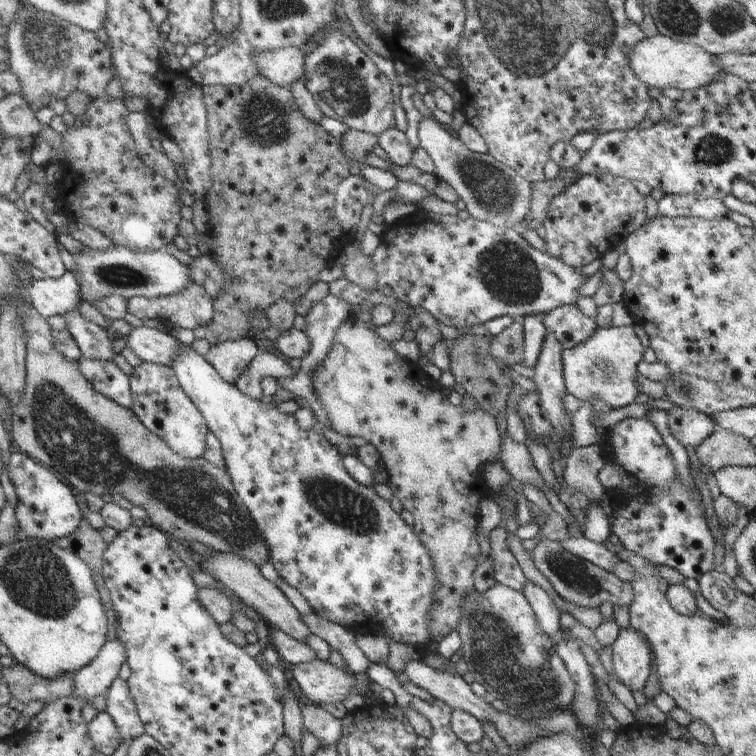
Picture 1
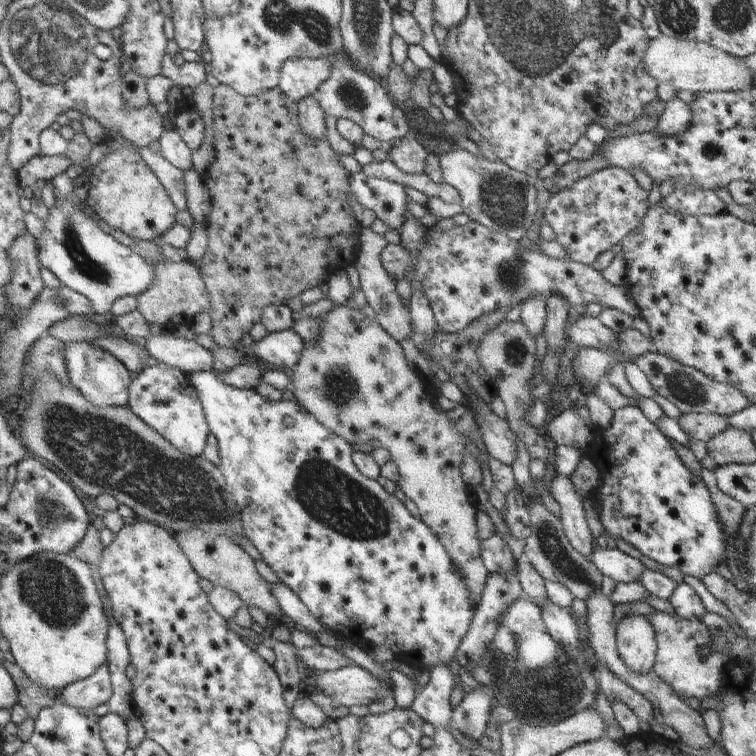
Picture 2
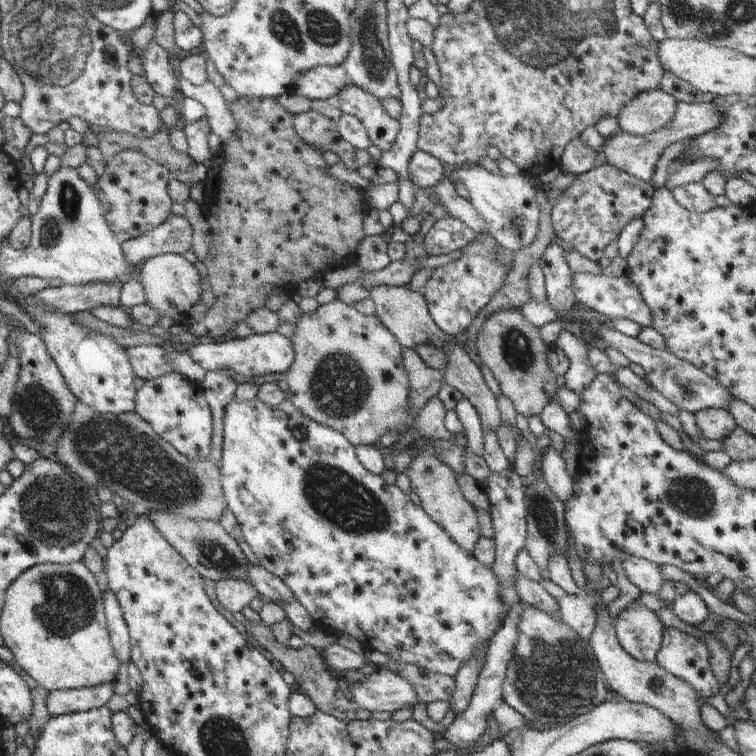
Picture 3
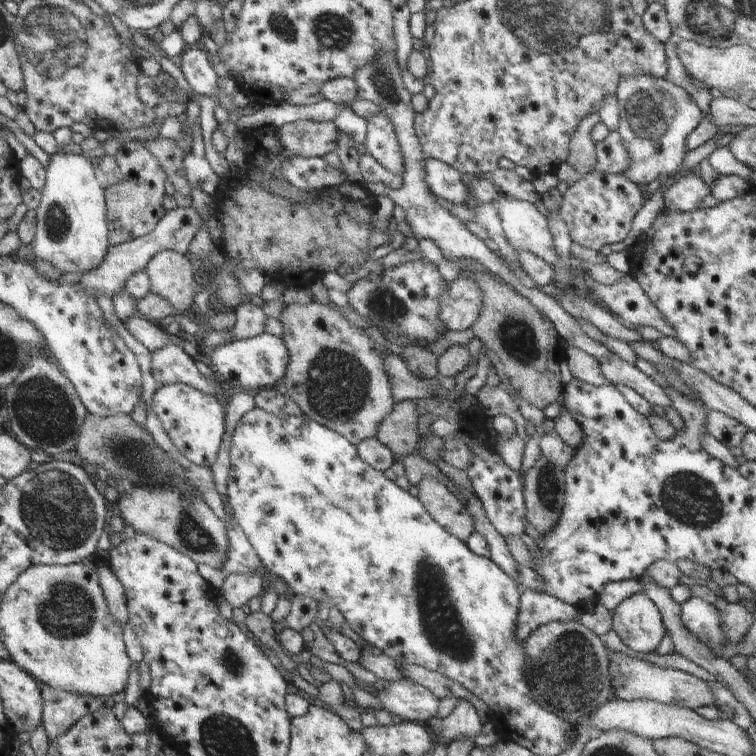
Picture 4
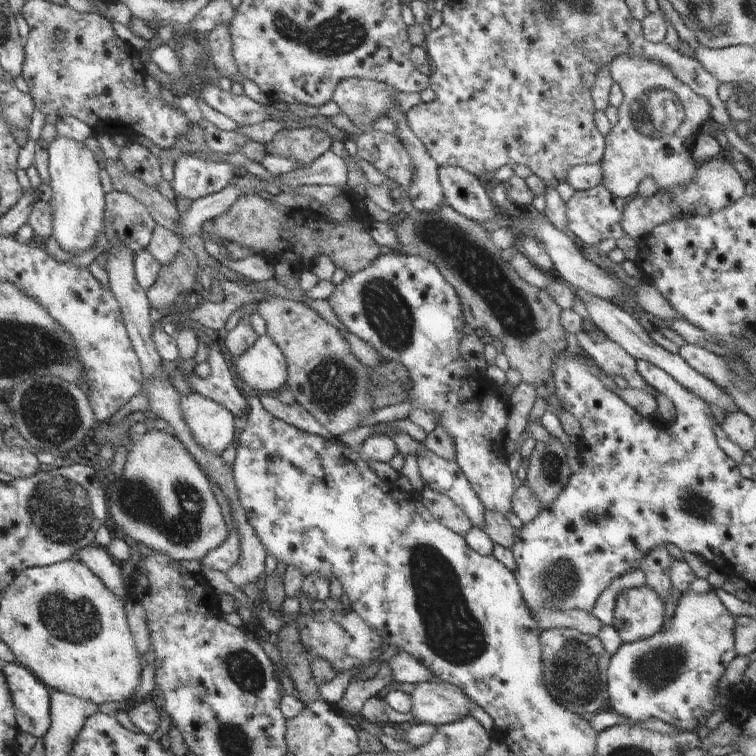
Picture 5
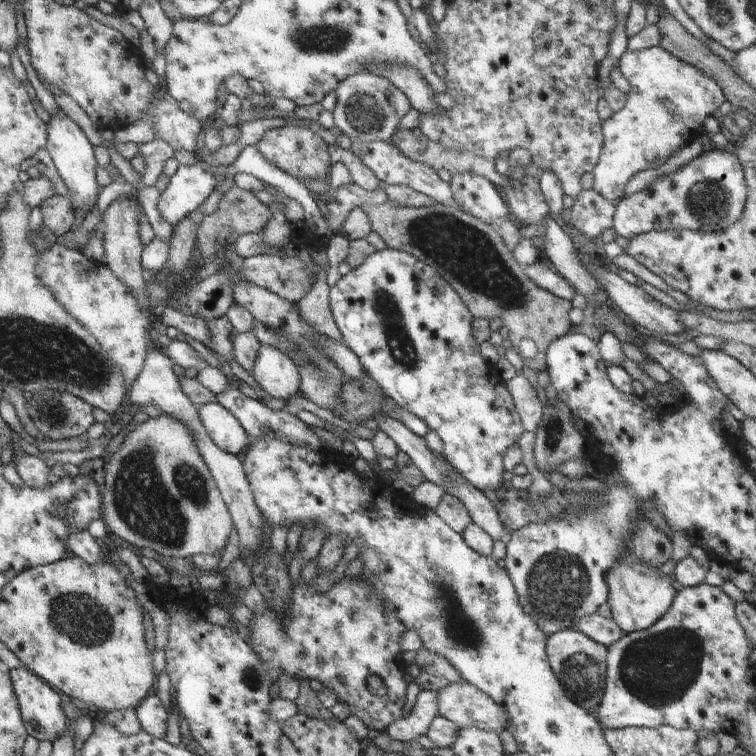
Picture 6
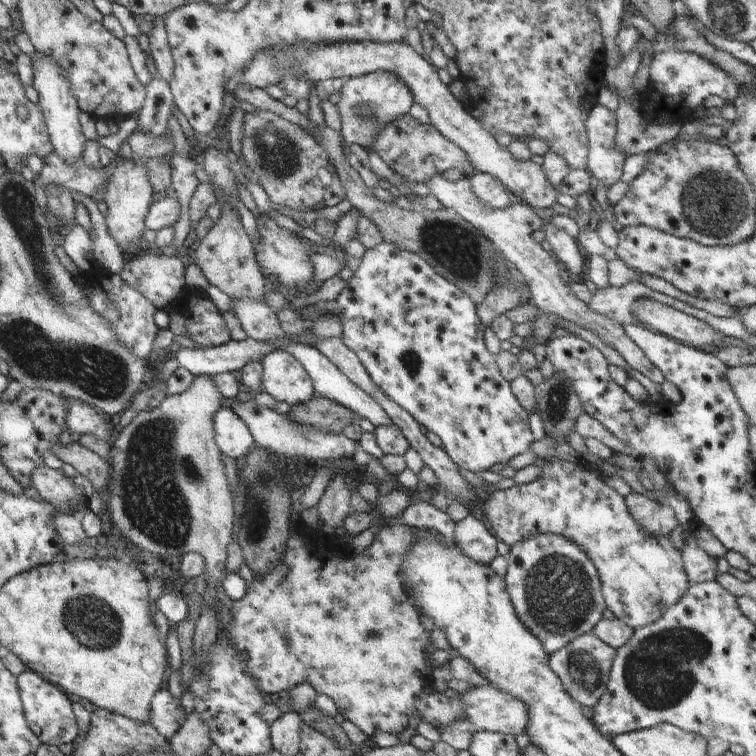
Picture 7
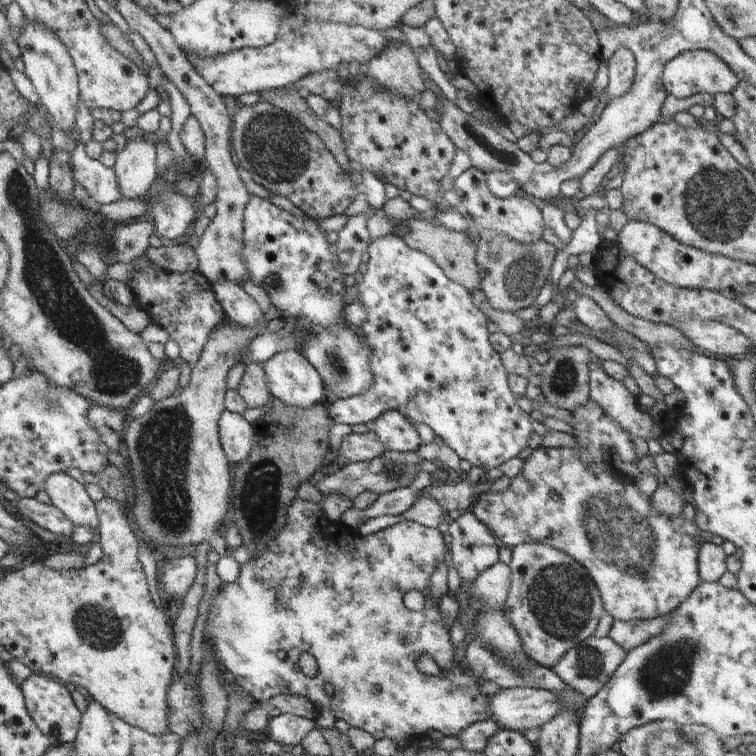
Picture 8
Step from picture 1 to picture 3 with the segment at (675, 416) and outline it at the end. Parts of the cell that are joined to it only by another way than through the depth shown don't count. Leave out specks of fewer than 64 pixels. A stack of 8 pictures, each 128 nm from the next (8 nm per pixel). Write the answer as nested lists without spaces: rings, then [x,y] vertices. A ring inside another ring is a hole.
[[[707,409],[694,413],[696,426],[706,439],[722,441],[737,426],[727,410]]]

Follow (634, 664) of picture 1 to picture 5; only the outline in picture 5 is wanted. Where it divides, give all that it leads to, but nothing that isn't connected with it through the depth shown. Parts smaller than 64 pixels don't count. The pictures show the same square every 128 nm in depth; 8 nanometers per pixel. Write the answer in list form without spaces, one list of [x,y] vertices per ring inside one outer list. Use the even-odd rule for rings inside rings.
[[[642,586],[618,594],[613,617],[613,628],[623,643],[632,643],[641,639],[650,639],[664,627],[665,604],[648,587]]]

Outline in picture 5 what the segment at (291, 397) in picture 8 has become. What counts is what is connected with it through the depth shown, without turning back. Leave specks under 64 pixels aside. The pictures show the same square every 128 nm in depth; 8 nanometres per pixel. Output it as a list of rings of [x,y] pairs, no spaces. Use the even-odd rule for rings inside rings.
[[[267,335],[259,337],[241,356],[228,360],[237,381],[253,393],[278,394],[285,388],[285,357]]]

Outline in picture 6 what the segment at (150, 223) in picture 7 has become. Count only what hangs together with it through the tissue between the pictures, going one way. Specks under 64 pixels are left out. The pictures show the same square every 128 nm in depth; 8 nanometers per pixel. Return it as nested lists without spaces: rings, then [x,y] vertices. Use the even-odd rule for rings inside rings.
[[[199,162],[180,164],[176,174],[170,177],[166,190],[160,194],[157,204],[160,216],[170,226],[176,226],[184,216],[199,209],[218,183],[218,178]]]

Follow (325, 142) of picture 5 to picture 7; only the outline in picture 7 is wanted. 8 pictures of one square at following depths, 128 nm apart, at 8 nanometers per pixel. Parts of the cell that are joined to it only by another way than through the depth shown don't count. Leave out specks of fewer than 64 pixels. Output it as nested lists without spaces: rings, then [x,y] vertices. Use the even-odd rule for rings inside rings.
[[[272,112],[245,114],[244,137],[238,153],[260,180],[270,203],[280,208],[305,212],[317,204],[332,207],[345,199],[337,171],[316,138]]]

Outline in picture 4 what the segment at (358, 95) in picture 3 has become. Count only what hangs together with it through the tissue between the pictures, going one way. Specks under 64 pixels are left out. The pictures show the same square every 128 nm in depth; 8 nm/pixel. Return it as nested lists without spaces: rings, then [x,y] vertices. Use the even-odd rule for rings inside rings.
[[[382,114],[368,116],[365,120],[367,138],[361,150],[376,159],[386,170],[402,176],[403,153],[396,137],[396,128]]]

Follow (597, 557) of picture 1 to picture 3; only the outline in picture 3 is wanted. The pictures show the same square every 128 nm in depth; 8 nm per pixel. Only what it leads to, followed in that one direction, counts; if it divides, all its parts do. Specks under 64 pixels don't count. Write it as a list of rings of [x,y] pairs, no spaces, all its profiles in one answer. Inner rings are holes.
[[[634,556],[622,557],[622,569],[630,582],[642,593],[656,595],[663,584],[660,568],[655,563]]]

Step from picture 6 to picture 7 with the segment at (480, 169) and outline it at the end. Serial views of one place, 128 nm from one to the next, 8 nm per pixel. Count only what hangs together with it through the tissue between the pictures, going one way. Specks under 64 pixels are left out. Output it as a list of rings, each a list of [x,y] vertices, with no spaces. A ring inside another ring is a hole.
[[[408,113],[394,123],[388,124],[379,136],[376,136],[371,148],[380,155],[392,171],[410,182],[424,183],[434,174],[442,175],[444,171],[453,168],[457,168],[468,177],[478,173],[464,150],[441,136],[432,125],[419,124]]]

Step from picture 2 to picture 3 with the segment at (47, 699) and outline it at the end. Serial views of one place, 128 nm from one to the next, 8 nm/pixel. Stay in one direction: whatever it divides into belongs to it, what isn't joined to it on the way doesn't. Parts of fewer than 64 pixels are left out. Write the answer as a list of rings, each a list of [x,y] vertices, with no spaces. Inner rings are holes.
[[[15,661],[8,663],[7,666],[10,666],[13,672],[20,676],[25,686],[30,690],[33,708],[28,722],[30,723],[30,732],[35,739],[38,739],[49,716],[46,700],[50,692],[39,686]]]

